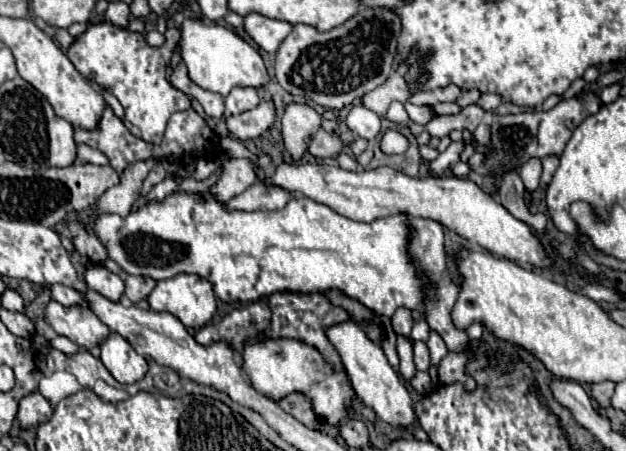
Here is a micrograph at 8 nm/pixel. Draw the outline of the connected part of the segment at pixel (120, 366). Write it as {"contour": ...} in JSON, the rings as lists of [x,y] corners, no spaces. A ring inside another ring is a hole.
{"contour":[[[117,332],[101,344],[101,362],[121,384],[133,384],[147,374],[147,360],[133,352],[127,340],[121,340]]]}

